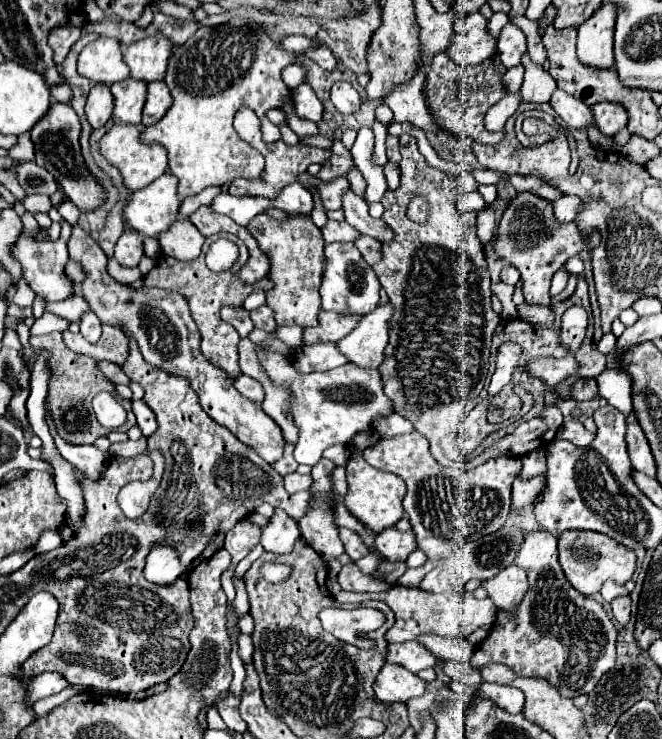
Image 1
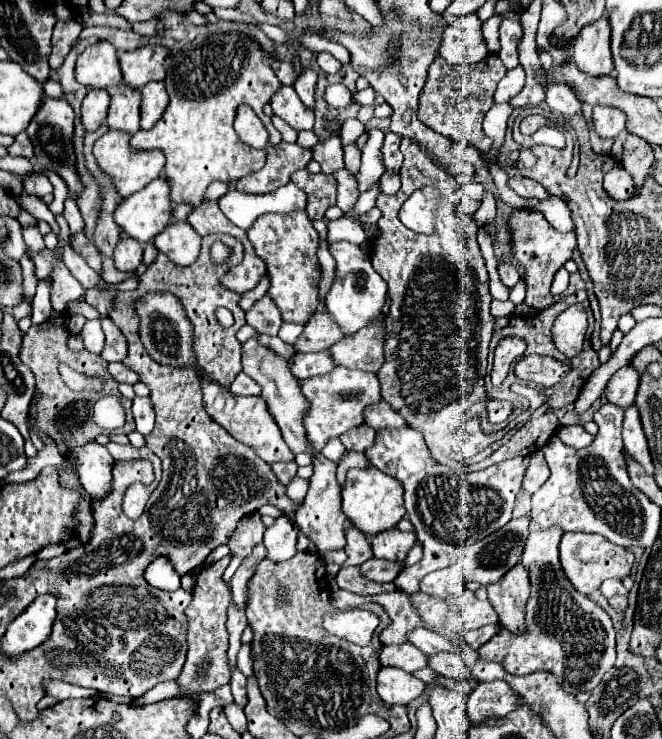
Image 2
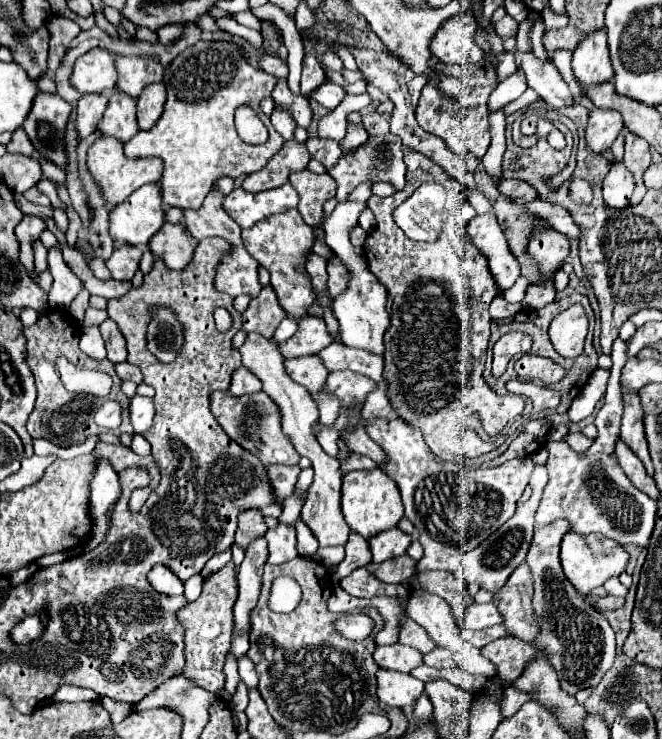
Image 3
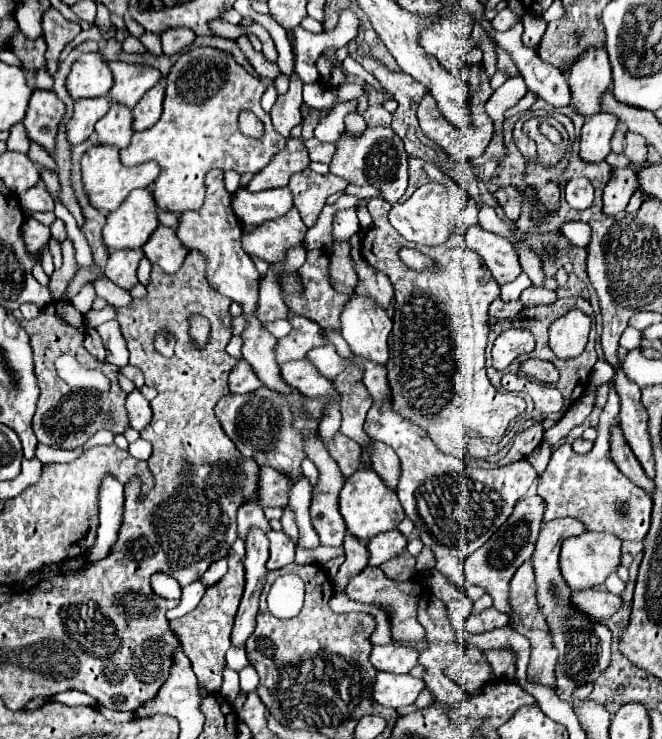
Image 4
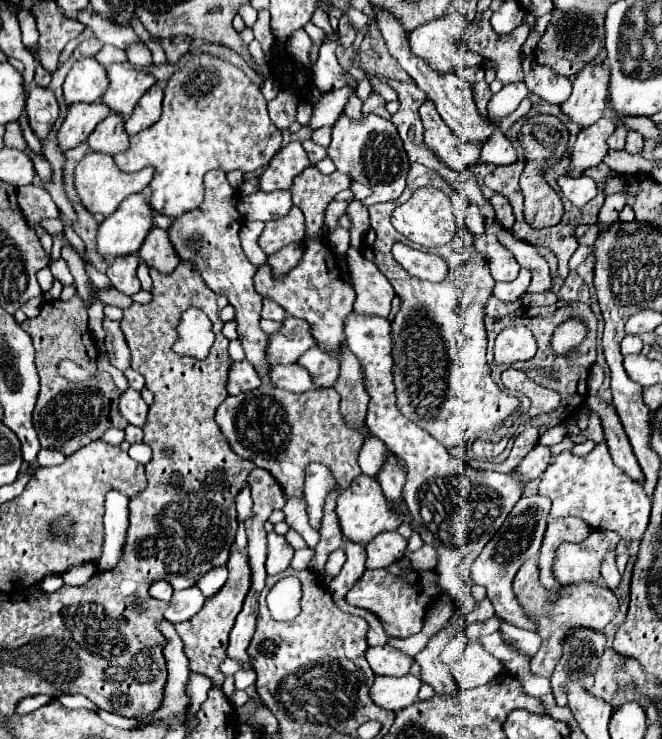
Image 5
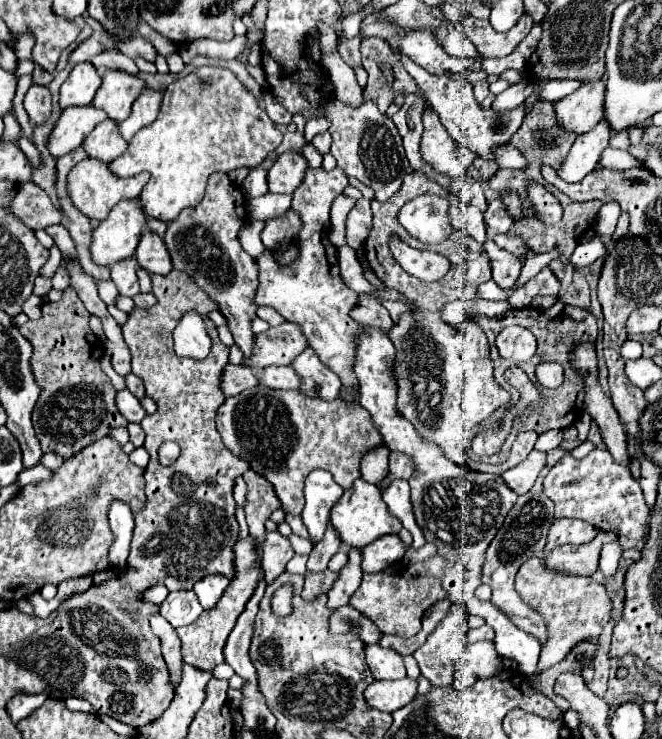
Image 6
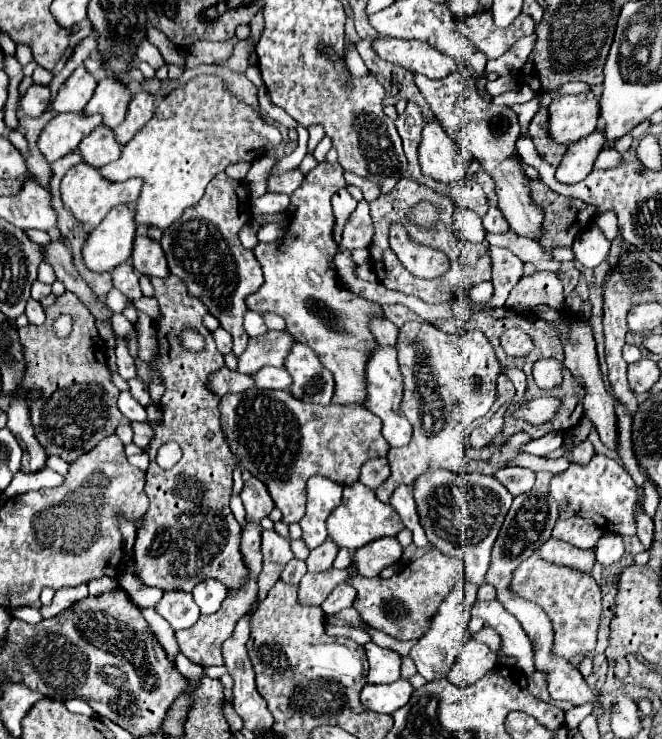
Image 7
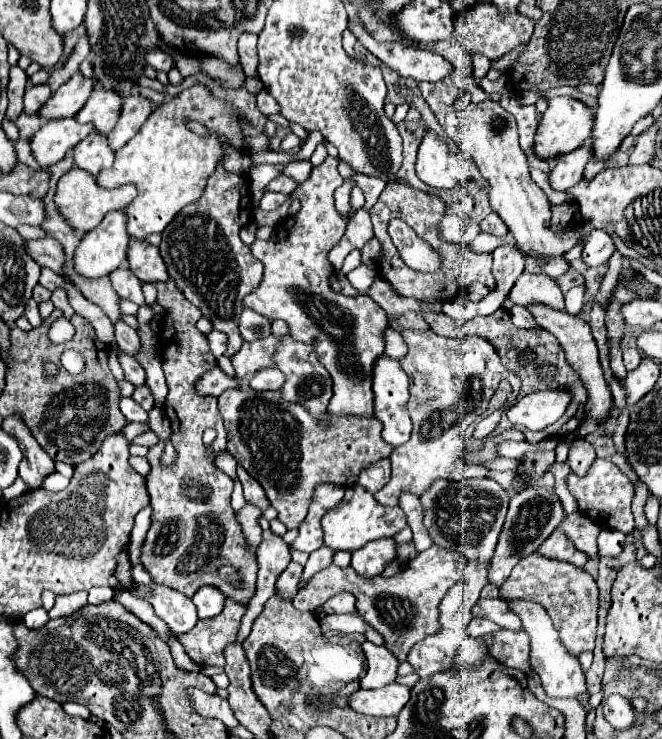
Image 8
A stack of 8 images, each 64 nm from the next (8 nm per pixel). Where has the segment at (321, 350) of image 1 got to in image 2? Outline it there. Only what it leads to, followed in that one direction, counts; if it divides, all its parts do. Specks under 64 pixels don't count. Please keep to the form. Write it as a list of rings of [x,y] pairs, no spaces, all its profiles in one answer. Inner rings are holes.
[[[322,350],[322,352],[298,352],[294,354],[290,360],[288,360],[288,366],[290,366],[290,372],[304,380],[304,378],[310,378],[310,376],[318,376],[318,374],[326,374],[330,372],[332,368],[336,368],[336,360],[332,358],[330,350]]]

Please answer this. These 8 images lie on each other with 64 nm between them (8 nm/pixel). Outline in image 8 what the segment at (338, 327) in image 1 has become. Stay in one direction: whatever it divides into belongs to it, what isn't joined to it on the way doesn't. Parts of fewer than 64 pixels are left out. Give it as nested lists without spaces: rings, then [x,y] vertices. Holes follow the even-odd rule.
[[[274,334],[252,340],[252,342],[244,342],[240,352],[232,356],[236,376],[246,378],[246,376],[252,376],[254,372],[258,372],[260,368],[276,366],[274,354],[276,354],[278,346],[280,346],[280,338]]]

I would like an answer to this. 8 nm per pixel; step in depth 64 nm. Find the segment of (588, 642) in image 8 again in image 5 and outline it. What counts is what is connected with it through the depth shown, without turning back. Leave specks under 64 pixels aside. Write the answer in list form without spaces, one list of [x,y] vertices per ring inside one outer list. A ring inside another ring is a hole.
[[[530,558],[518,570],[518,574],[514,578],[514,594],[516,594],[524,614],[536,624],[536,634],[540,634],[540,638],[542,638],[542,646],[530,662],[532,674],[542,676],[542,678],[552,676],[552,668],[558,664],[558,660],[562,656],[560,646],[562,646],[562,640],[568,634],[568,630],[578,628],[578,626],[602,630],[616,616],[616,610],[618,610],[616,594],[610,588],[598,586],[592,582],[580,582],[580,584],[564,586],[560,592],[560,598],[552,598],[552,594],[546,588],[542,588],[538,582],[538,560],[536,558]],[[532,578],[534,578],[534,582],[532,582]]]

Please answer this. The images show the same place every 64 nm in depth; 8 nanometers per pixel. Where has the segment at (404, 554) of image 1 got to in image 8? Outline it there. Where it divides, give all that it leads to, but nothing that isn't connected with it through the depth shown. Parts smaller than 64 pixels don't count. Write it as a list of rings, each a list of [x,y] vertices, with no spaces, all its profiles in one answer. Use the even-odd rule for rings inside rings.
[[[380,538],[374,542],[368,542],[364,548],[352,552],[350,566],[366,578],[378,576],[384,572],[384,568],[396,560],[396,542],[394,538]]]

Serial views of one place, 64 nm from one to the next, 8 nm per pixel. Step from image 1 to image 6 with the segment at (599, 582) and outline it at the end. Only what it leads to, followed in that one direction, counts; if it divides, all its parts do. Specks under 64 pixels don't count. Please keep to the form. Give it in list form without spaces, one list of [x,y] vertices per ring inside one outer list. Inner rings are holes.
[[[598,532],[596,538],[580,546],[558,546],[550,552],[544,562],[552,572],[568,576],[592,576],[598,570],[600,550],[606,542],[618,540],[612,532]]]

